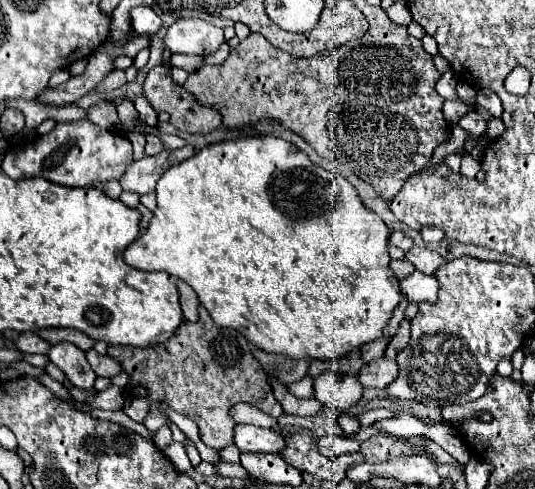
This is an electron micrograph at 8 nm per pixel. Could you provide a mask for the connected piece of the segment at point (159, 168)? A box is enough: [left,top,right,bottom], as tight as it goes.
[119,148,195,194]

